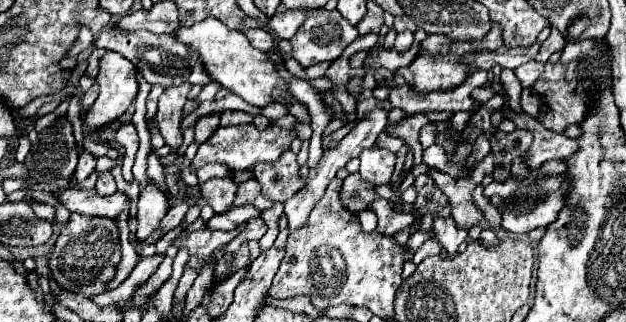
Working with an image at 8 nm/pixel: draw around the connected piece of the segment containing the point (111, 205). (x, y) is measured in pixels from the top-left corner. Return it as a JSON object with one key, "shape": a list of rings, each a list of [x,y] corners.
{"shape":[[[67,188],[63,194],[57,196],[57,200],[69,212],[79,212],[83,216],[105,216],[113,220],[127,208],[127,196],[123,192],[115,192],[111,196],[99,196],[95,188],[91,190]]]}

